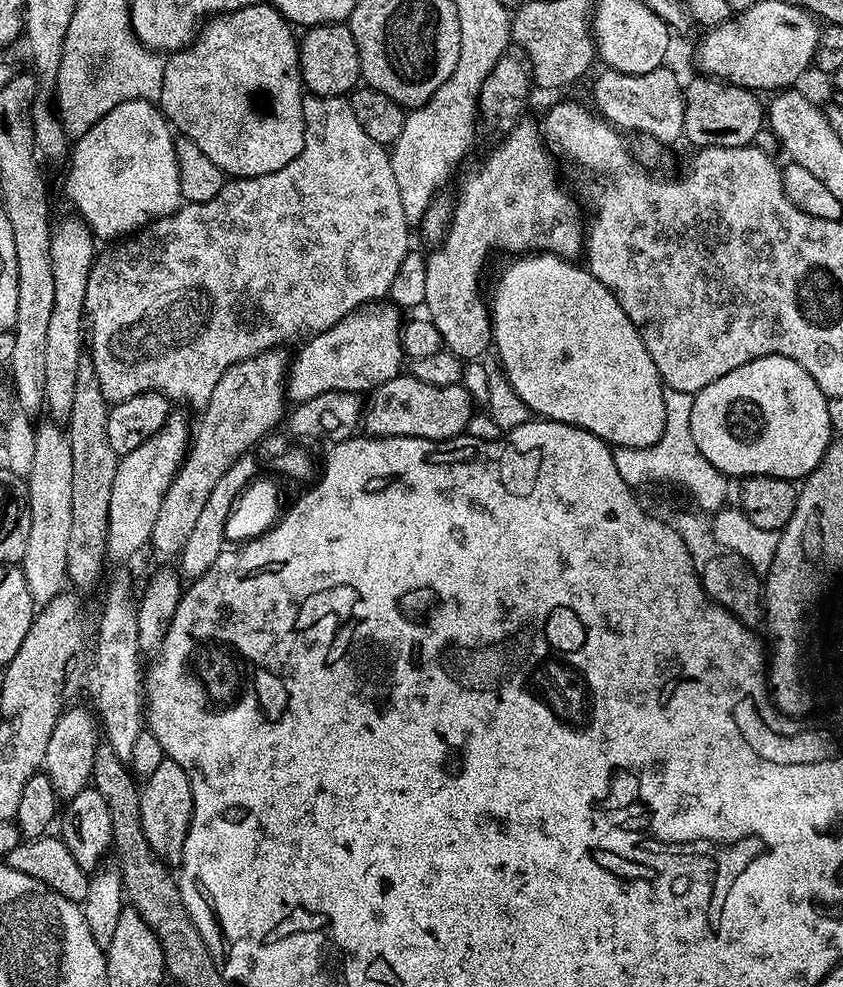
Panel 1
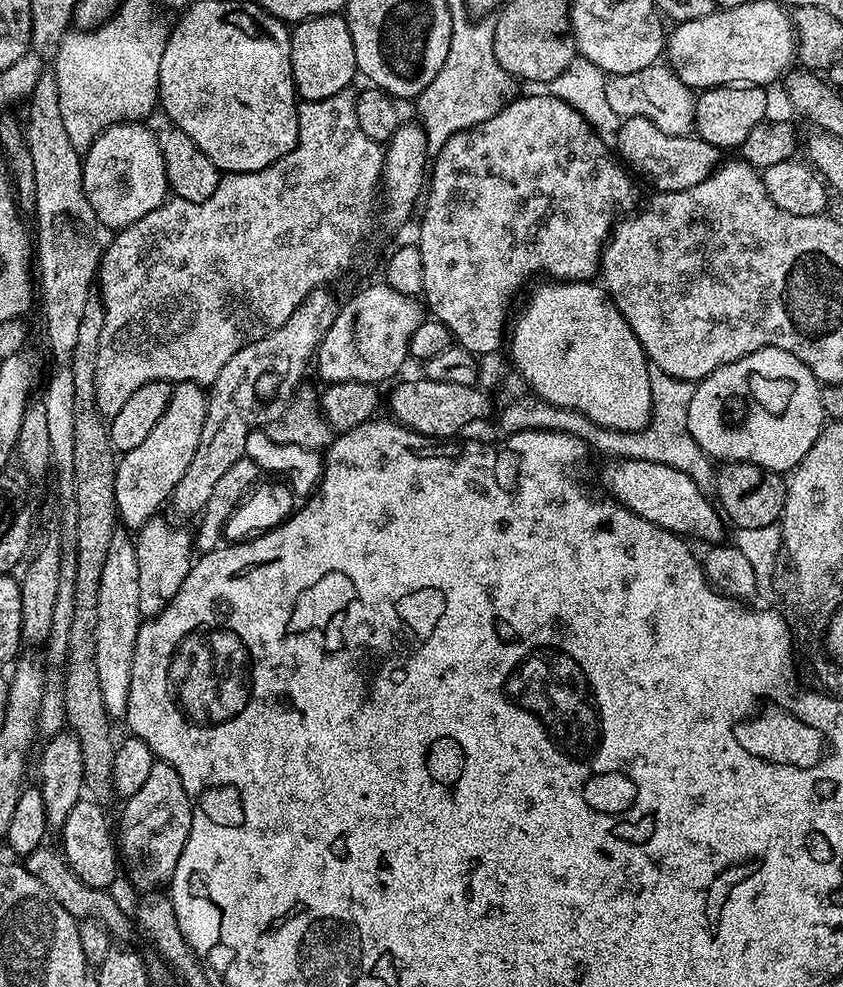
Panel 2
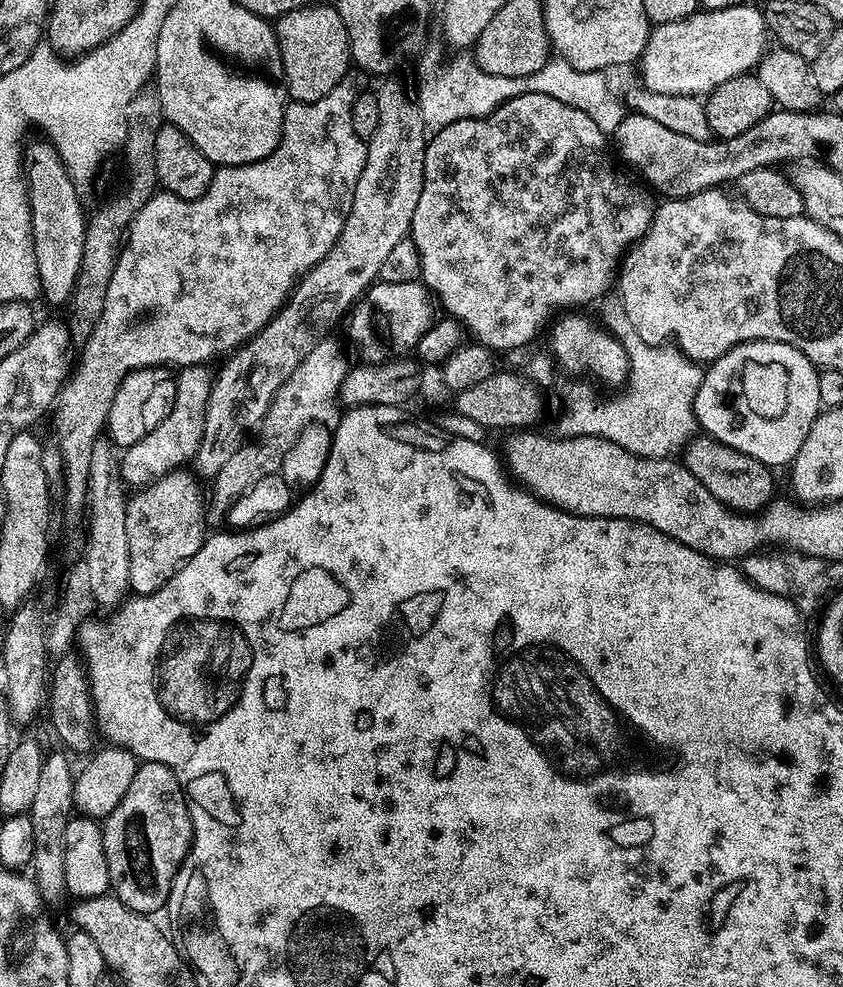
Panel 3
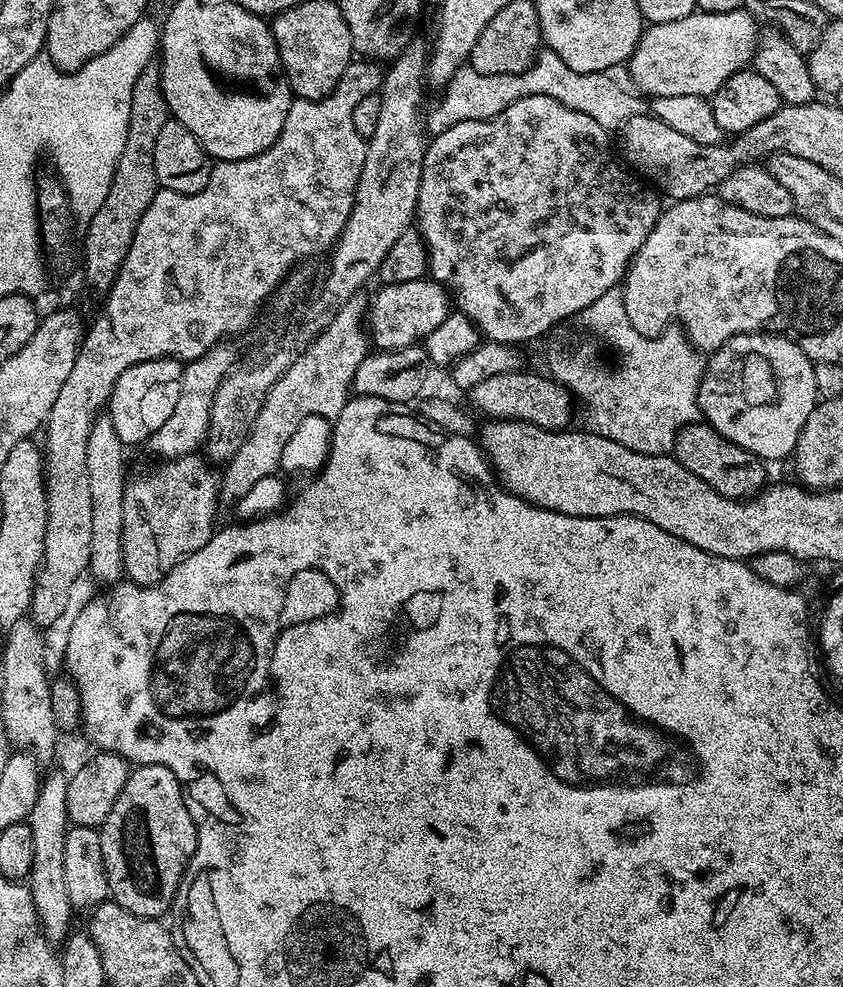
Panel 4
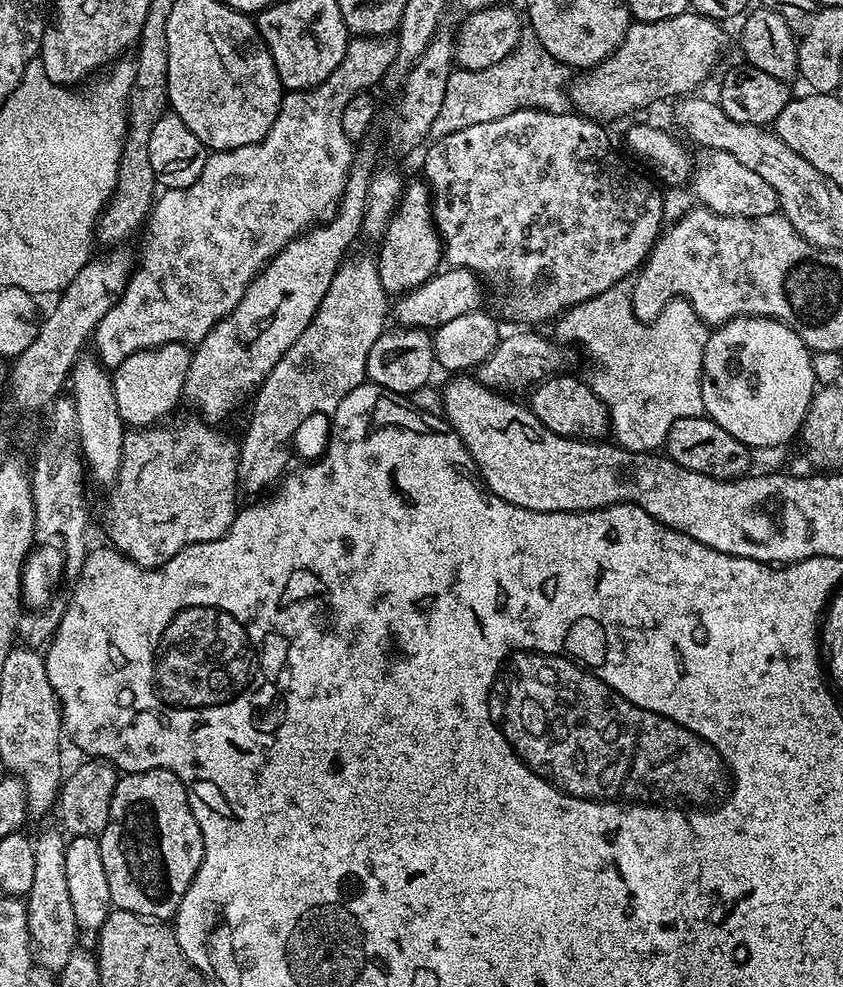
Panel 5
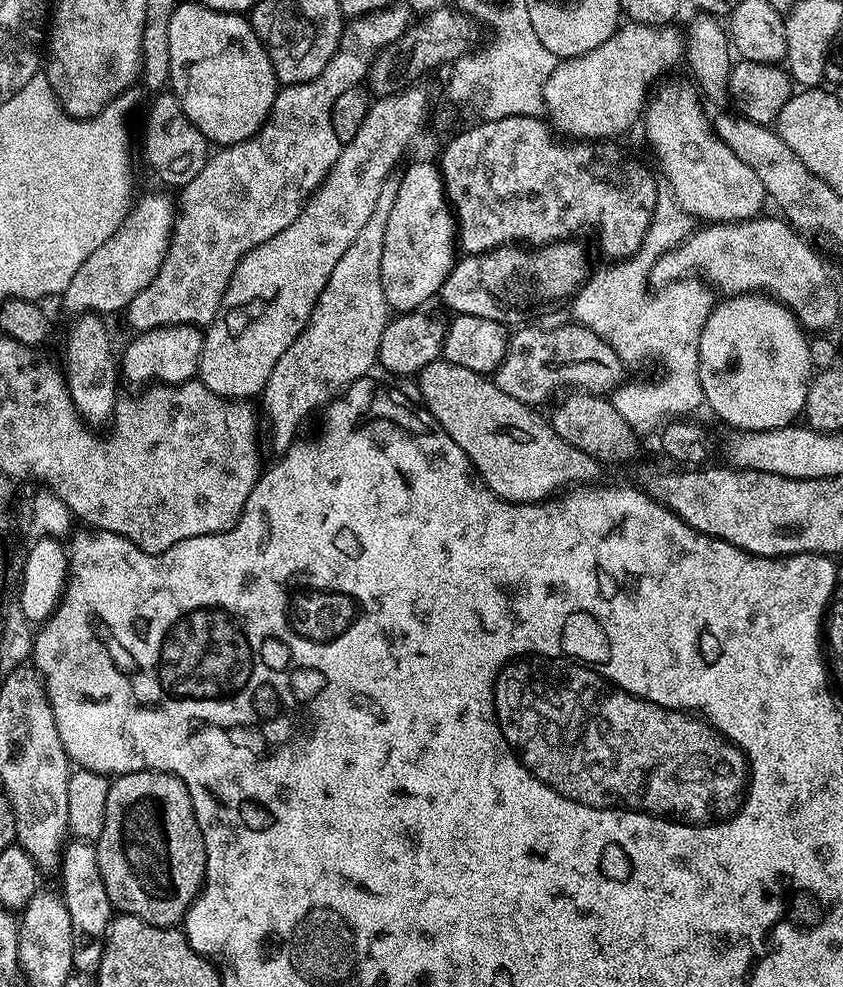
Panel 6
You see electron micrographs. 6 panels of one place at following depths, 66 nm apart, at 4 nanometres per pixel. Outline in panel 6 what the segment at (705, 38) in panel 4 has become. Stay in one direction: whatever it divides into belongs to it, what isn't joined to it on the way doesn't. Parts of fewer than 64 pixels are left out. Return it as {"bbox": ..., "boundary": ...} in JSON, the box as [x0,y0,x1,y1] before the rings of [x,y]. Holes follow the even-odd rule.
{"bbox":[545,22,685,142],"boundary":[[[624,22],[602,46],[581,56],[561,59],[545,92],[551,127],[568,138],[608,142],[616,138],[612,136],[622,135],[635,120],[637,123],[645,111],[650,89],[685,55],[685,37],[681,29],[679,32],[672,27],[676,26]]]}

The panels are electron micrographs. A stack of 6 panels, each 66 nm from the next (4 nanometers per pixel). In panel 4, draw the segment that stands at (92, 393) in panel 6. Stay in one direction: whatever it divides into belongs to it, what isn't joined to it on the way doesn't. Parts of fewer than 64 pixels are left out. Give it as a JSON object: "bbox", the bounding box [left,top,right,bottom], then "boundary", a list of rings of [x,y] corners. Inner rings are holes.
{"bbox":[86,414,126,586],"boundary":[[[107,414],[97,416],[86,444],[86,470],[90,478],[90,502],[94,514],[94,534],[90,538],[88,572],[98,583],[108,584],[107,586],[115,585],[125,575],[122,552],[122,510],[126,487],[124,452],[126,446],[118,438],[111,417]]]}

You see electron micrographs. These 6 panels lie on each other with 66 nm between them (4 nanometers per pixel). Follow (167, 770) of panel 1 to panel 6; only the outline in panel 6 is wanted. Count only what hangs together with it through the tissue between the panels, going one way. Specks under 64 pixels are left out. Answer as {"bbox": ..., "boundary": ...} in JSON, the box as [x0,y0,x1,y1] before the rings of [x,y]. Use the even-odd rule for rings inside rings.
{"bbox":[95,772,206,928],"boundary":[[[128,772],[108,785],[106,818],[102,834],[95,840],[98,870],[113,909],[125,916],[137,916],[159,928],[179,925],[188,907],[204,886],[206,846],[196,821],[188,787],[170,772]]]}

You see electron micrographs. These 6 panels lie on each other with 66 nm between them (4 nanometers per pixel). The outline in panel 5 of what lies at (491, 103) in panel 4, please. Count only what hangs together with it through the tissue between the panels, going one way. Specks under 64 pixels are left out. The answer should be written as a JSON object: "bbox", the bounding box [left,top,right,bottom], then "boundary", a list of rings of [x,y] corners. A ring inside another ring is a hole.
{"bbox":[430,30,570,140],"boundary":[[[524,30],[520,33],[520,44],[515,50],[507,56],[502,62],[498,62],[494,66],[490,66],[481,72],[465,72],[463,70],[454,70],[450,74],[450,78],[446,82],[446,98],[442,98],[442,107],[438,110],[438,118],[434,118],[434,126],[430,126],[430,137],[432,140],[438,138],[446,138],[446,134],[454,134],[454,130],[462,130],[466,126],[478,126],[478,122],[494,122],[494,118],[502,118],[506,114],[510,114],[514,110],[522,110],[523,108],[538,108],[542,112],[567,112],[570,108],[570,96],[566,91],[566,80],[564,84],[565,65],[560,64],[554,59],[550,53],[546,51],[538,42],[536,35],[531,30]]]}

